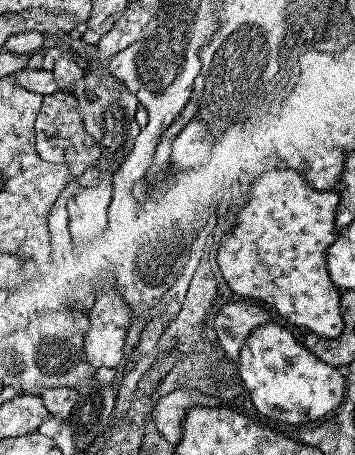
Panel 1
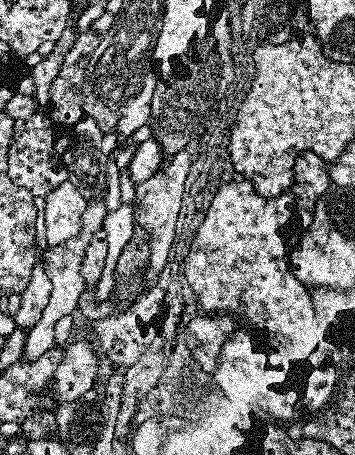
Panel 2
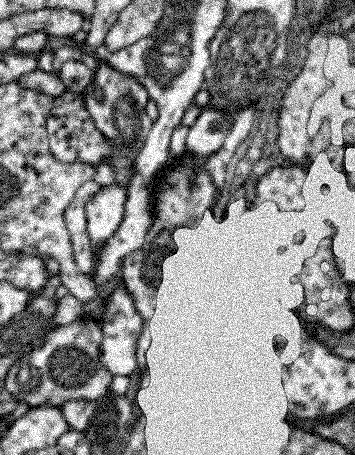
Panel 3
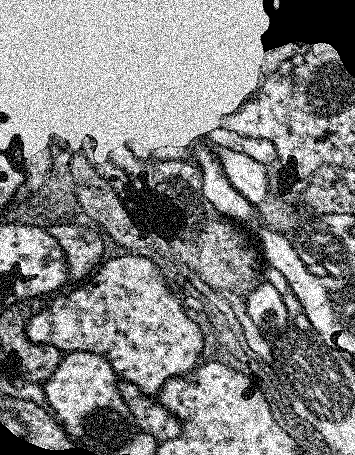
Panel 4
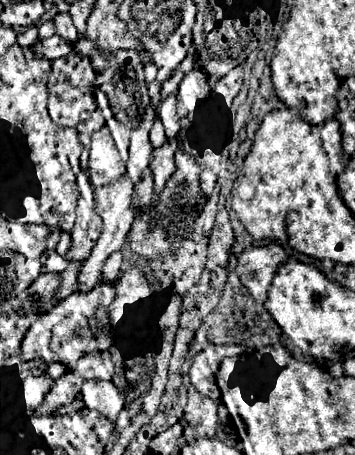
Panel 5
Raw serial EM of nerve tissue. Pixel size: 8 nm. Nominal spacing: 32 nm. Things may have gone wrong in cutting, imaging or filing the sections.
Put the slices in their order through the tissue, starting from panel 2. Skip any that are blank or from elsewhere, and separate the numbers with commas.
2, 5, 1, 3, 4

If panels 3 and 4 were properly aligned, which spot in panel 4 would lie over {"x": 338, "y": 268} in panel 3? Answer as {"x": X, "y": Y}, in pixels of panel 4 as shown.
{"x": 84, "y": 351}

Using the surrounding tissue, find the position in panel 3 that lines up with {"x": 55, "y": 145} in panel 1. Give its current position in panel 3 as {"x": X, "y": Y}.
{"x": 68, "y": 146}

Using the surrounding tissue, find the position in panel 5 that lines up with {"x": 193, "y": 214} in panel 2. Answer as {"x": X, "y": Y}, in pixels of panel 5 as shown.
{"x": 236, "y": 145}

